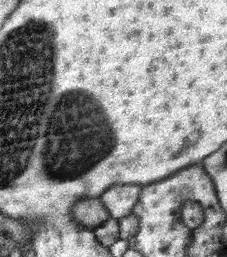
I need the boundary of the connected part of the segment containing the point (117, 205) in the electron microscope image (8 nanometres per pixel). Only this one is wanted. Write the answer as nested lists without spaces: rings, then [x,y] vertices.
[[[138,184],[120,185],[120,187],[111,187],[101,199],[111,212],[111,217],[121,220],[134,214],[142,191],[143,186]]]

